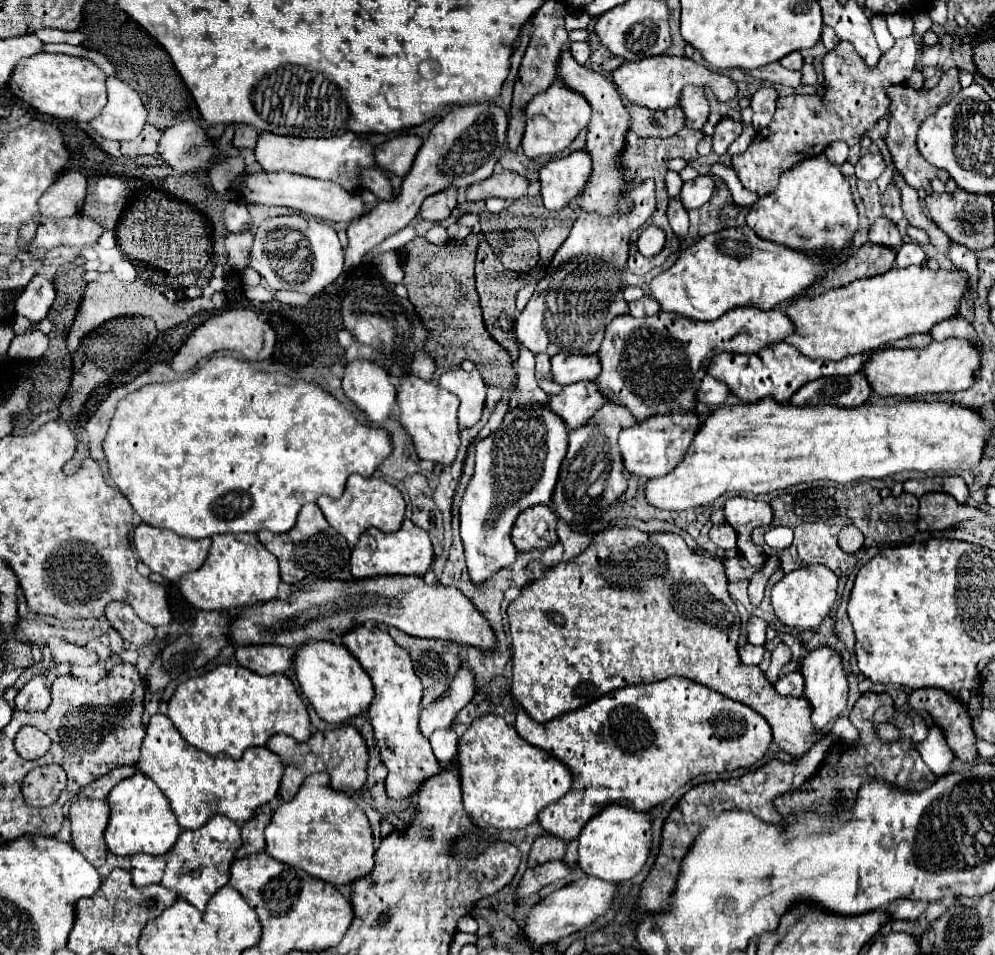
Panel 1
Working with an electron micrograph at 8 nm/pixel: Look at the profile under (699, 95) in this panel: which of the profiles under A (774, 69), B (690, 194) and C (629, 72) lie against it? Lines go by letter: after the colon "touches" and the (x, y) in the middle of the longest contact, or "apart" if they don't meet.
A: apart
B: apart
C: touches (688, 85)

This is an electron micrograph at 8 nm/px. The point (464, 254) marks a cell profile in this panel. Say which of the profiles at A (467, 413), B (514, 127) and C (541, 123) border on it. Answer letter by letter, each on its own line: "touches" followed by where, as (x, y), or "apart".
A: touches (481, 376)
B: apart
C: apart

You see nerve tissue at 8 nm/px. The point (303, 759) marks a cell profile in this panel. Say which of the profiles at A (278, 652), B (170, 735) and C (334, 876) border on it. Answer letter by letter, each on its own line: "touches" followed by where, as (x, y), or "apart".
A: apart
B: touches (283, 770)
C: touches (330, 784)

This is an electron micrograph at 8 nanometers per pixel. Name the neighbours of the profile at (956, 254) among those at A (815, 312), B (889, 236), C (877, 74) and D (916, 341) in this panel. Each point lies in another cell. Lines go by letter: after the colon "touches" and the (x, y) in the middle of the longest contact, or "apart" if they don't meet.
A: touches (966, 277)
B: apart
C: apart
D: apart

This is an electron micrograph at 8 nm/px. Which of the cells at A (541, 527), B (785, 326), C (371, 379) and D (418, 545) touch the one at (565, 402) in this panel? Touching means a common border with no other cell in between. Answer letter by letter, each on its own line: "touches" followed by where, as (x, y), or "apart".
A: apart
B: touches (600, 391)
C: apart
D: apart

